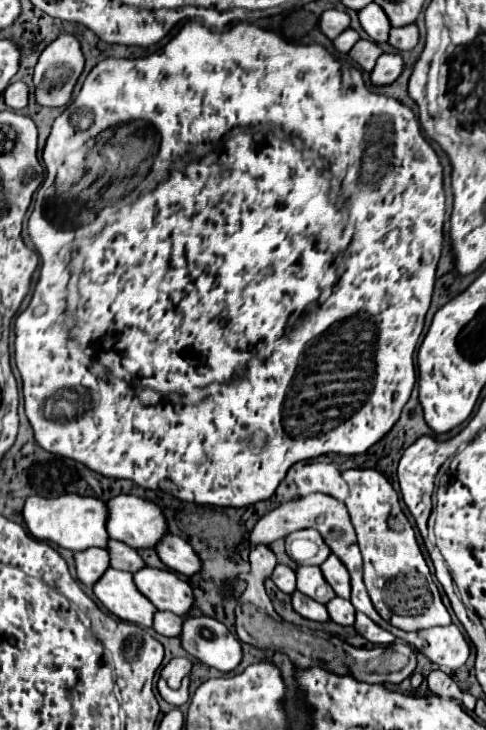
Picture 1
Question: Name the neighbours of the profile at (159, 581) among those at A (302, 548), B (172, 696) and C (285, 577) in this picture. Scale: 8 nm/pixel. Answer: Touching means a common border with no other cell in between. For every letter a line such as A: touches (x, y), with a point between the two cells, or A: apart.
A: apart
B: apart
C: apart

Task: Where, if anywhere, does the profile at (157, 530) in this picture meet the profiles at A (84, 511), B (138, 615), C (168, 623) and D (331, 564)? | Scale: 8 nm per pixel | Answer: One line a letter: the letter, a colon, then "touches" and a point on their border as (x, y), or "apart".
A: touches (106, 520)
B: apart
C: apart
D: apart

